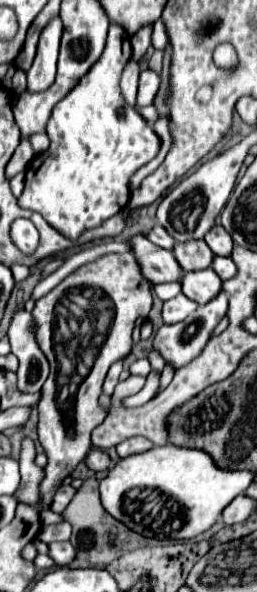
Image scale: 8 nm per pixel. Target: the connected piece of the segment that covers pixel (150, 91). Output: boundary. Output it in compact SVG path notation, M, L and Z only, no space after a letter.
M143 70L139 76L139 92L137 92L137 106L149 106L153 104L153 98L157 94L159 88L159 74L153 70Z

